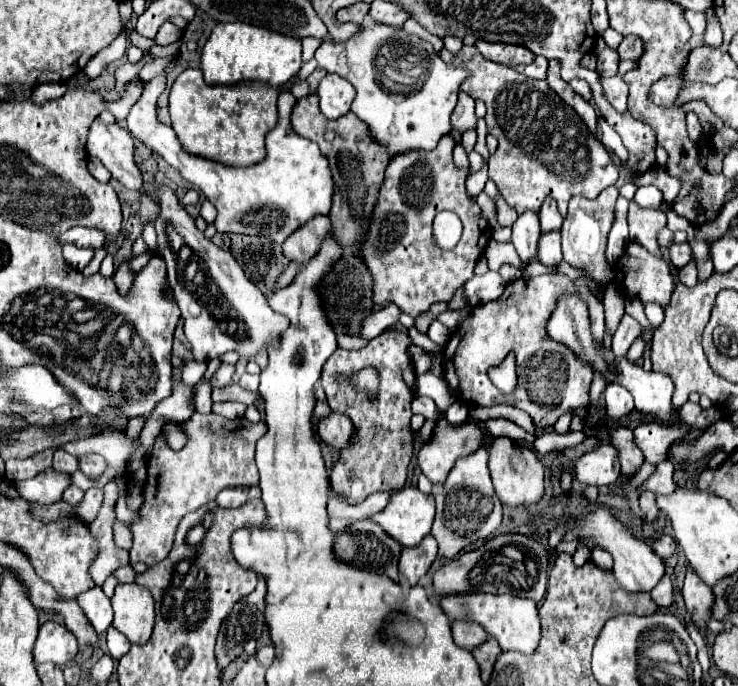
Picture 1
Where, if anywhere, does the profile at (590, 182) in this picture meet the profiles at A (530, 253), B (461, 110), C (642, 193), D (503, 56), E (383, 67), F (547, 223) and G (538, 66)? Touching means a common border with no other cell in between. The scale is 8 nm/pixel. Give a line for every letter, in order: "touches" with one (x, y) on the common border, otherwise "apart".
A: touches (528, 210)
B: touches (468, 94)
C: apart
D: touches (493, 60)
E: touches (455, 67)
F: touches (555, 203)
G: touches (531, 77)

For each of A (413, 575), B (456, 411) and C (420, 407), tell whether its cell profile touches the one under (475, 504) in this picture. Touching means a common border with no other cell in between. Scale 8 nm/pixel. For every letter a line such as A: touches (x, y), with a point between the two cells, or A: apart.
A: touches (436, 542)
B: apart
C: touches (457, 460)

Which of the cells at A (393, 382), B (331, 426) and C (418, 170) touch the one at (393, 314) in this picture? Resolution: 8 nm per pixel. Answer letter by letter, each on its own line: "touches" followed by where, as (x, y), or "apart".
A: touches (382, 332)
B: apart
C: touches (395, 305)

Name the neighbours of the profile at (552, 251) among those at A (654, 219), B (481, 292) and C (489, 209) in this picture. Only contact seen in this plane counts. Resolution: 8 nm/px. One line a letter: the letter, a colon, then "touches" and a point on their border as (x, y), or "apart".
A: apart
B: apart
C: apart

